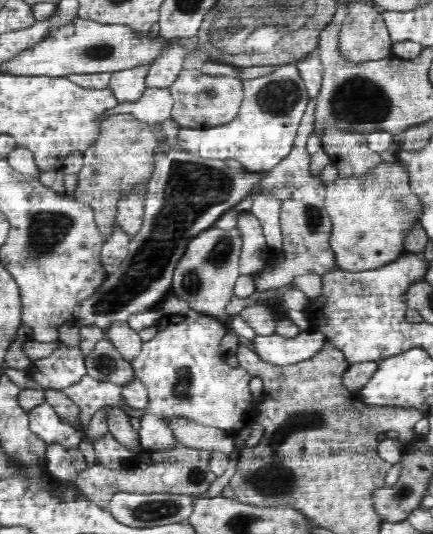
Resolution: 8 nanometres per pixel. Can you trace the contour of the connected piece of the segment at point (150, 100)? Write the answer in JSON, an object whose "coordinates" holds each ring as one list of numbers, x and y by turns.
{"coordinates":[[147,86,140,100,118,104,115,108,105,111,98,119,104,120,104,117,107,118,114,114,133,114,135,118,153,126,171,117,173,106,174,99,169,88,149,88]]}

